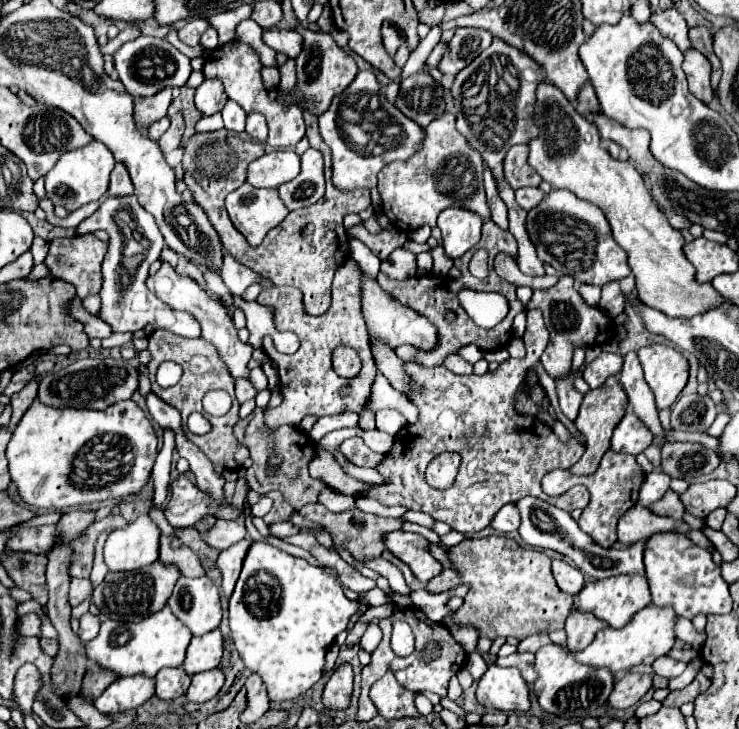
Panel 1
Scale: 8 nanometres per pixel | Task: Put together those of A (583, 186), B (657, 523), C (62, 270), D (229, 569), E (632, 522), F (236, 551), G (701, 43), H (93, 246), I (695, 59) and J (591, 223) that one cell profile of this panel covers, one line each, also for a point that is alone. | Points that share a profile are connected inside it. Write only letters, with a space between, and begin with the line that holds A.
A
B E
C H
D F
G
I
J

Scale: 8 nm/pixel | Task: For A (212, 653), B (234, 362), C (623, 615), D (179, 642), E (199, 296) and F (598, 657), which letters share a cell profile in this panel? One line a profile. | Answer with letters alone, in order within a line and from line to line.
A
B E
C
D
F

